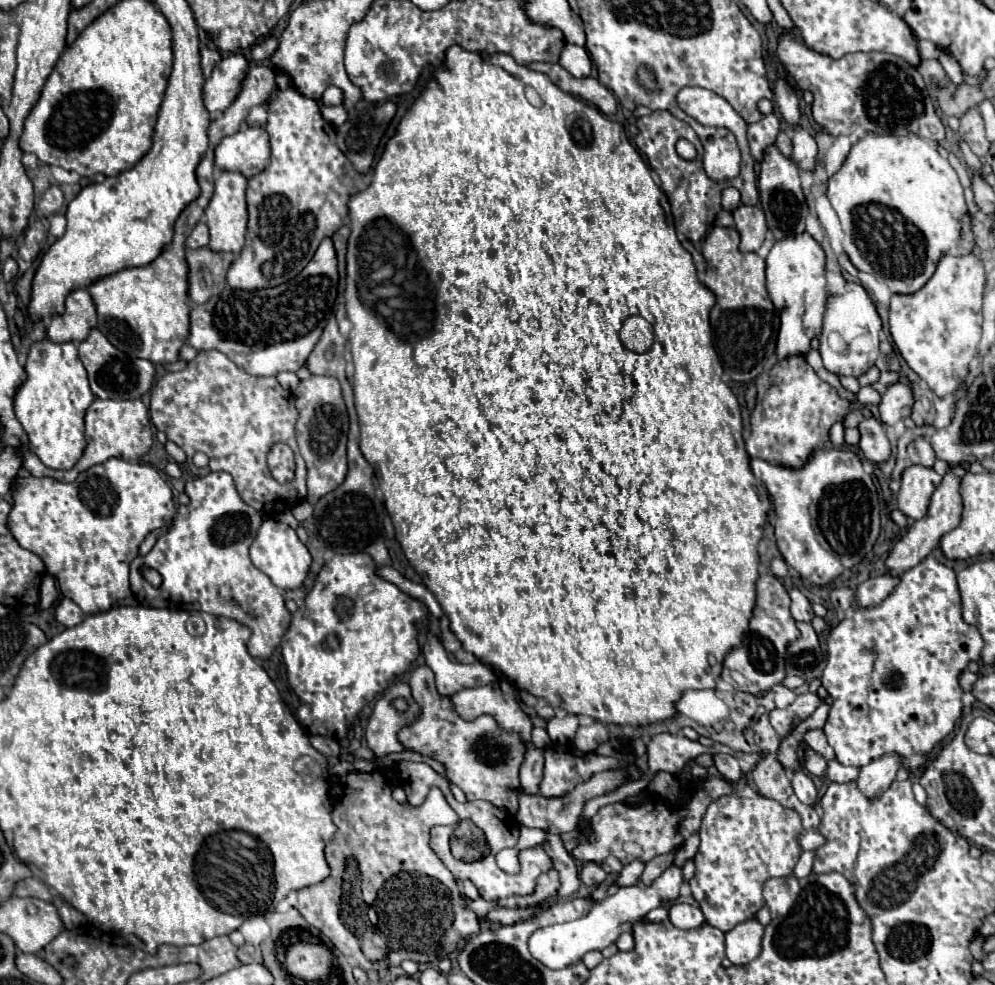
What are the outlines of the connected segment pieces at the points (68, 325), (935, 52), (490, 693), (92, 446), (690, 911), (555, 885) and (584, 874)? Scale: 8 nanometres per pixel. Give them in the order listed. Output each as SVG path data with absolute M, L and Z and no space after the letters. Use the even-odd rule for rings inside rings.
M79 288L67 296L65 314L51 318L47 326L47 336L53 342L81 342L95 326L95 302L85 288Z
M917 40L917 46L919 46L919 56L921 60L927 60L927 58L939 58L941 50L935 46L935 44L929 44L925 40Z
M499 682L481 688L465 688L457 692L457 696L453 696L451 700L461 718L473 720L481 714L489 714L501 724L501 728L517 732L525 742L529 742L531 720L513 698L505 696Z
M95 398L95 402L89 406L89 410L85 414L85 438L87 438L87 448L81 456L81 460L71 470L51 470L45 464L41 464L41 460L33 452L27 452L23 456L23 468L29 470L37 478L47 476L47 478L55 478L59 482L73 482L77 478L77 474L81 474L83 470L87 470L95 464L103 464L109 458L137 460L141 456L145 456L153 444L149 412L141 400L99 400L99 398Z
M673 904L667 908L669 912L669 920L673 926L677 928L683 928L683 930L689 930L689 928L699 928L705 918L703 918L703 912L691 904Z
M551 868L549 872L539 876L537 888L535 888L533 894L529 894L529 896L511 896L511 898L505 898L505 900L499 900L499 906L505 906L505 908L537 906L537 904L545 902L547 898L555 896L557 890L559 890L559 872L555 868Z
M593 862L585 864L579 876L581 876L581 882L583 882L583 884L587 884L589 888L593 888L593 886L601 884L601 882L607 878L605 870L603 870L599 864L593 864Z

